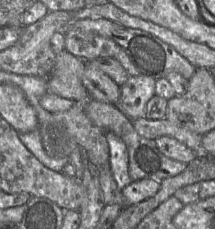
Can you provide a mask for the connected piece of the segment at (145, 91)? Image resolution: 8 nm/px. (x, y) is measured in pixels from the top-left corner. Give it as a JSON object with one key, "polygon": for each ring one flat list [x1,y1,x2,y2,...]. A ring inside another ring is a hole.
{"polygon":[[131,76,121,86,120,99,116,107,129,119,145,118,147,102,155,94,155,82,148,76]]}

